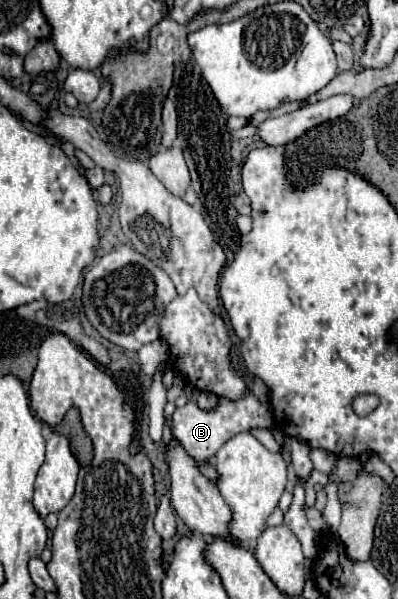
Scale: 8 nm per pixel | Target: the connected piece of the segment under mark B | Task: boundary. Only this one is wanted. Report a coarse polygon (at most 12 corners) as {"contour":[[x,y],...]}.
{"contour":[[251,391],[213,409],[173,413],[173,435],[199,463],[237,433],[269,429],[273,407]]}

